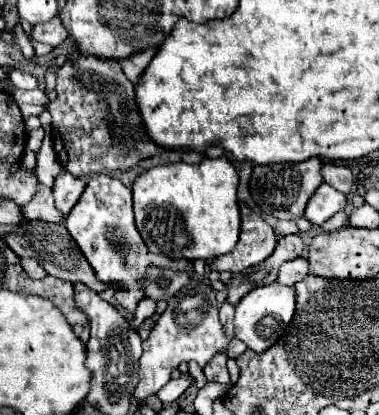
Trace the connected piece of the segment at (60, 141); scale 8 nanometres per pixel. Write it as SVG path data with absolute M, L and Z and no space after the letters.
M71 56L57 72L57 100L49 102L47 110L53 116L53 148L65 170L77 178L87 178L91 174L107 174L113 170L127 170L139 162L153 158L163 152L145 132L141 116L135 106L135 86L125 78L119 62L103 60L93 56Z

